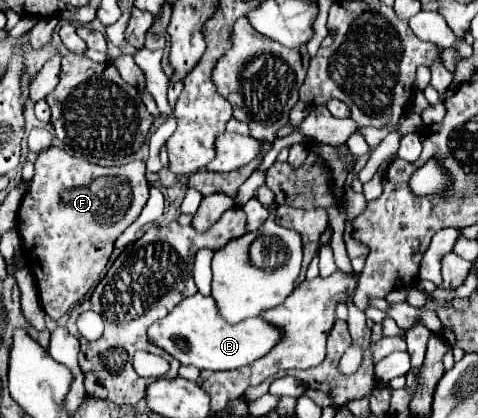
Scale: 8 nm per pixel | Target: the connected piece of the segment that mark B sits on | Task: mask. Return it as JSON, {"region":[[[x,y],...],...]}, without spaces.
{"region":[[[194,294],[174,306],[168,316],[148,328],[148,342],[174,356],[180,364],[196,366],[198,370],[234,370],[268,354],[280,338],[280,330],[262,318],[248,318],[238,324],[228,324],[218,318],[214,300],[210,296]]]}

